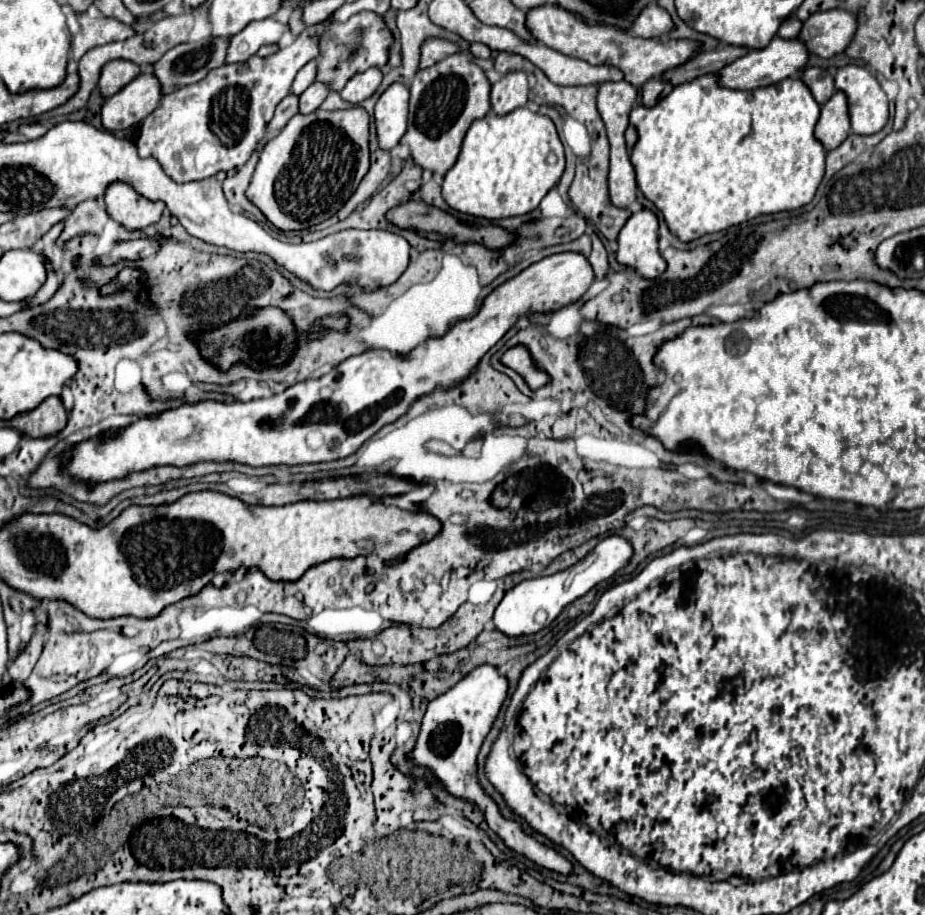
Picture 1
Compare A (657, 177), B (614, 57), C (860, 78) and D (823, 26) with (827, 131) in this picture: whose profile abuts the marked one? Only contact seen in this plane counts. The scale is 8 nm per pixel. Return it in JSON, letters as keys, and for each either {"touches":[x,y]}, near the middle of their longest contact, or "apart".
{"A":{"touches":[815,136]},"B":"apart","C":{"touches":[847,107]},"D":"apart"}

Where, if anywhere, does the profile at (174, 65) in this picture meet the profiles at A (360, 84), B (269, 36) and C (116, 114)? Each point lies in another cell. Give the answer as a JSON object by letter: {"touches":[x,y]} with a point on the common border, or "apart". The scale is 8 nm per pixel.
{"A":"apart","B":{"touches":[224,50]},"C":{"touches":[156,81]}}

